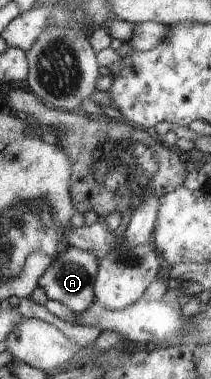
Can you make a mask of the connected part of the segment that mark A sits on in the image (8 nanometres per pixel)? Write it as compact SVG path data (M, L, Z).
M66 245L53 259L53 263L38 281L38 287L45 291L48 299L59 301L75 314L83 313L95 301L95 283L99 273L98 257L89 250Z

